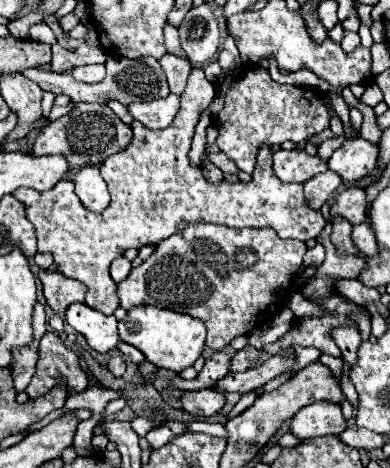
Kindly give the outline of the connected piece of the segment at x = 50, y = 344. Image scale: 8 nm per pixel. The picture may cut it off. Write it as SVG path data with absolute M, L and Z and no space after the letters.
M48 331L40 341L40 359L36 365L36 373L26 387L28 397L36 399L48 393L60 377L68 379L68 393L80 393L88 387L88 377L78 363L78 355L64 347L56 333Z

